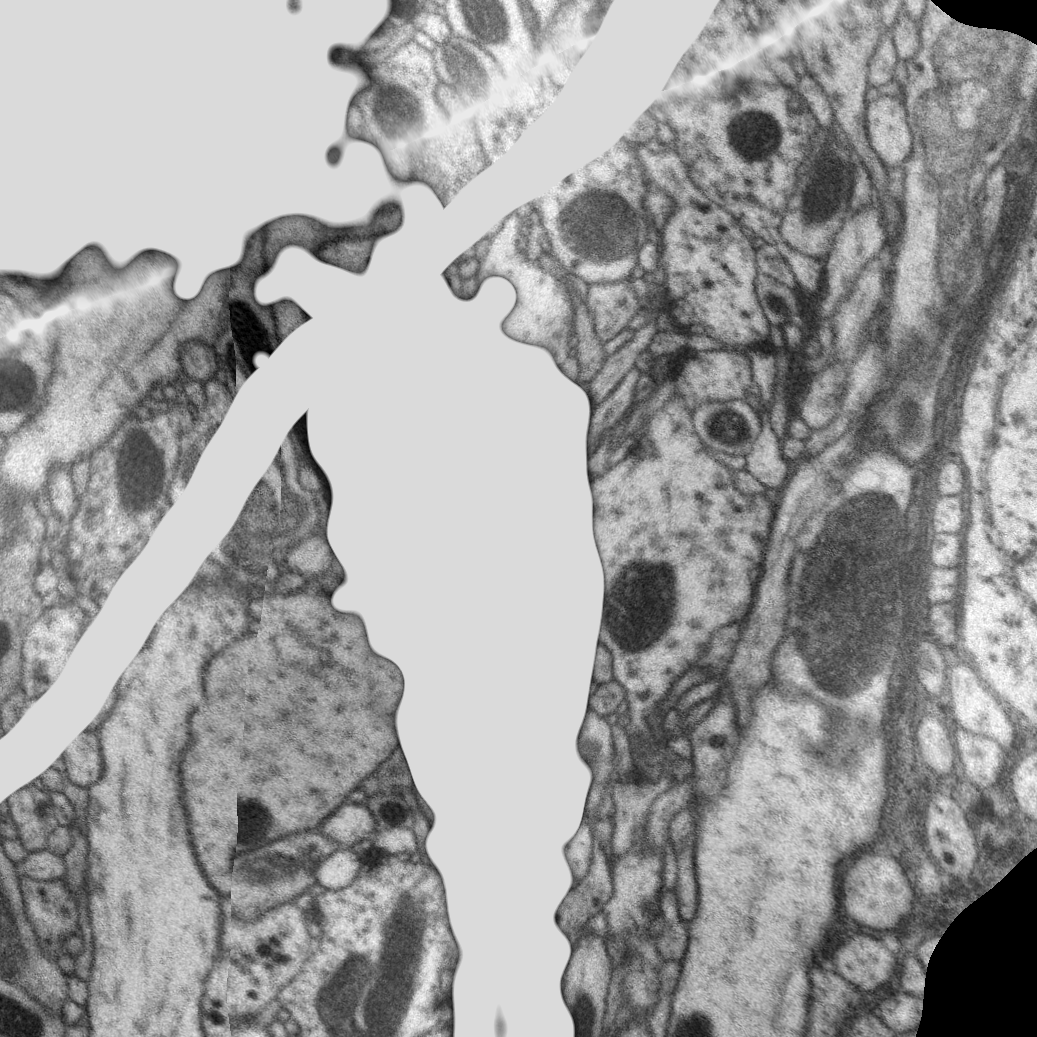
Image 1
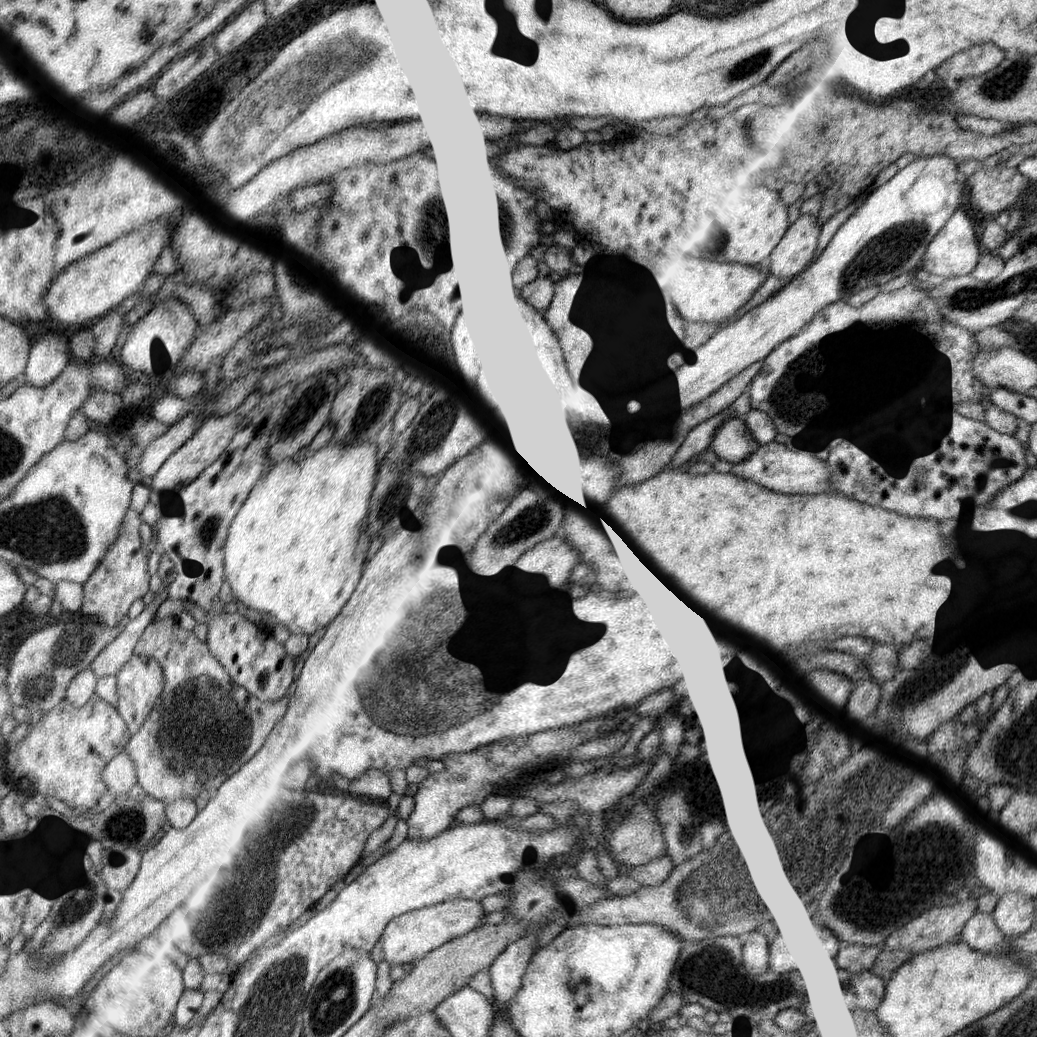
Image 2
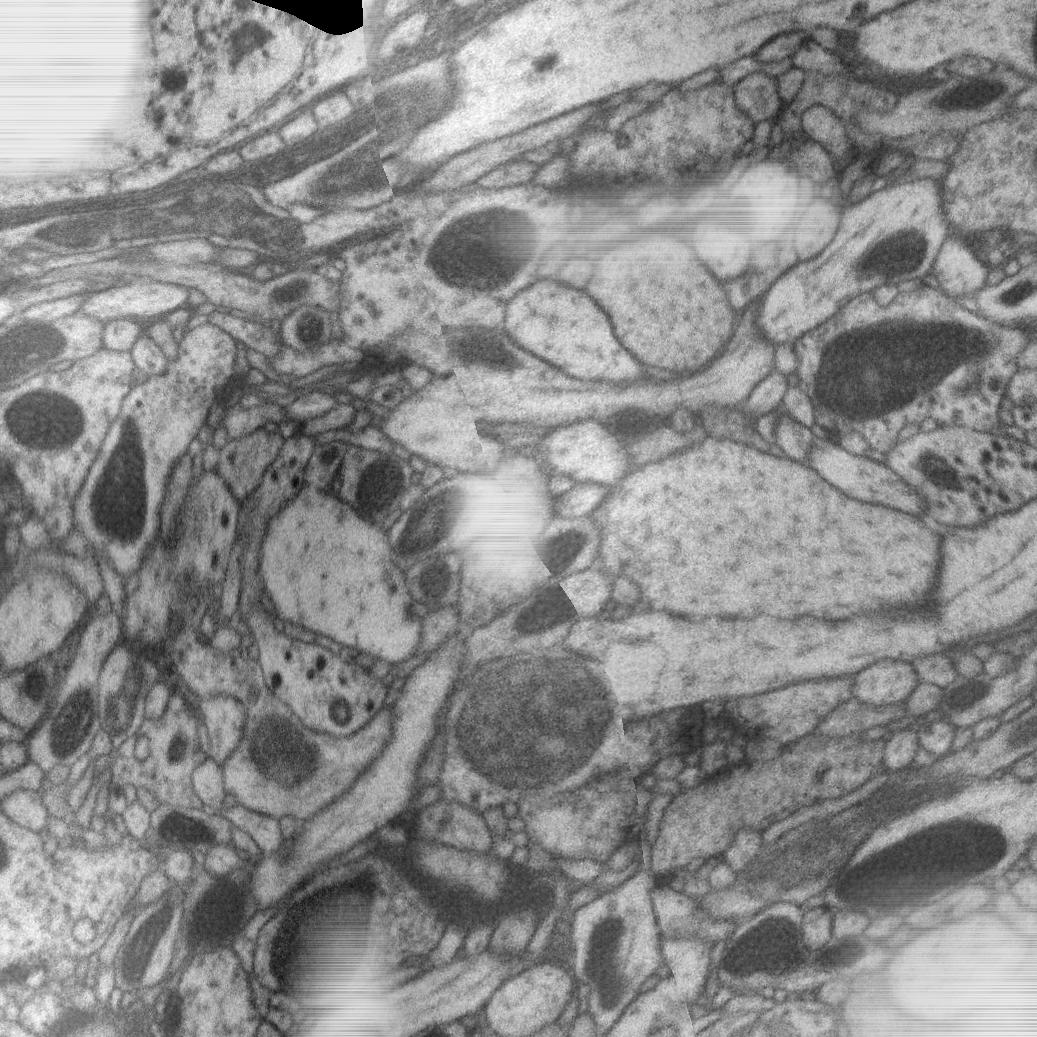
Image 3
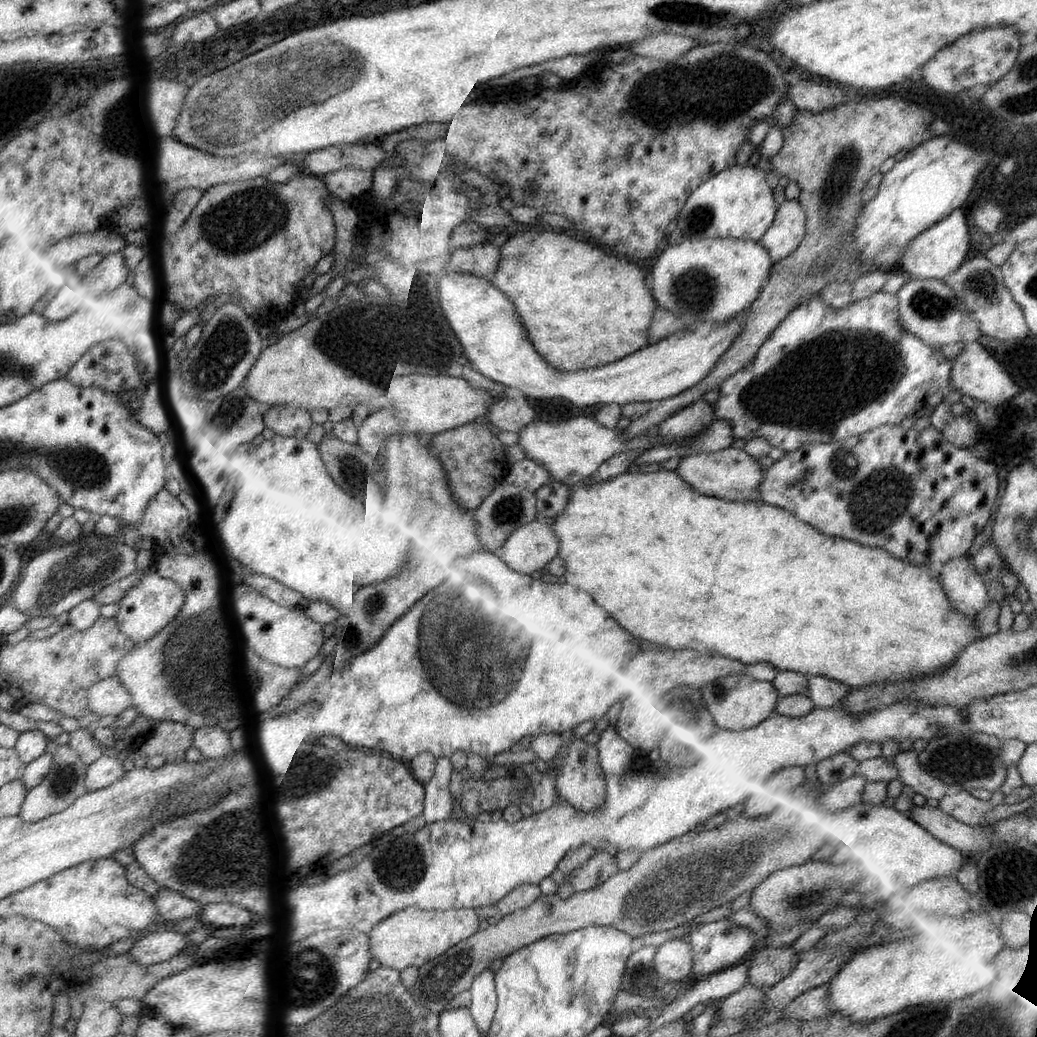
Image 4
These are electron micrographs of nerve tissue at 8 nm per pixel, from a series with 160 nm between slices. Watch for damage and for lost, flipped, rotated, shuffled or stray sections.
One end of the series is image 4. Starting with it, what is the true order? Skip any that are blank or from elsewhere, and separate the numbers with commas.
4, 2, 3, 1

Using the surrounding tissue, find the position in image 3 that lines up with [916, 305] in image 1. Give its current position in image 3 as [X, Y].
[92, 250]

